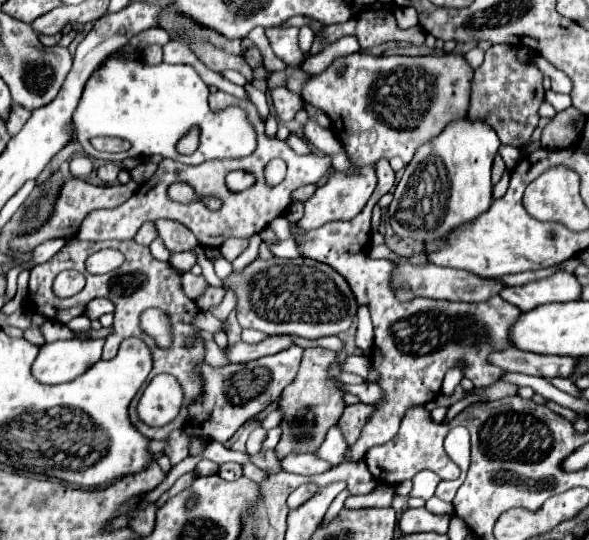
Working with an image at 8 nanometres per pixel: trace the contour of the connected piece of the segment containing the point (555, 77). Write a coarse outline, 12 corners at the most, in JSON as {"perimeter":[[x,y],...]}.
{"perimeter":[[536,56],[536,65],[551,80],[551,89],[570,94],[573,84],[568,76],[543,57]]}

